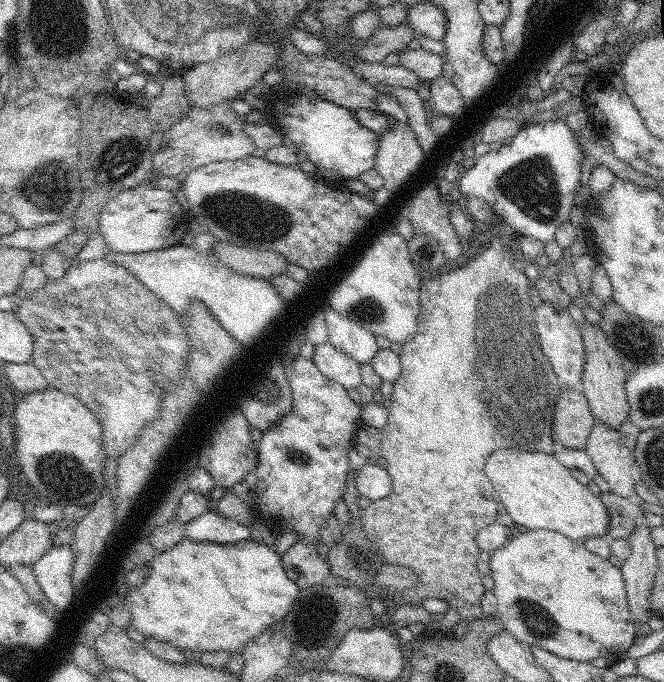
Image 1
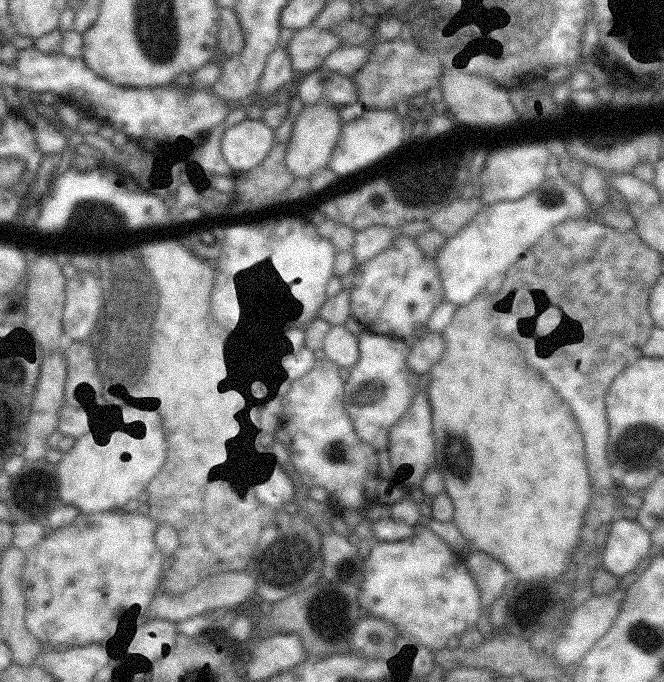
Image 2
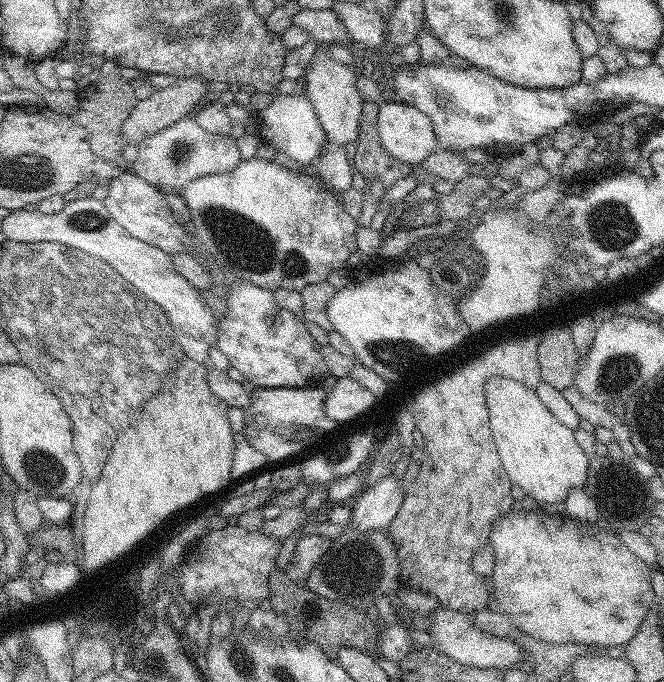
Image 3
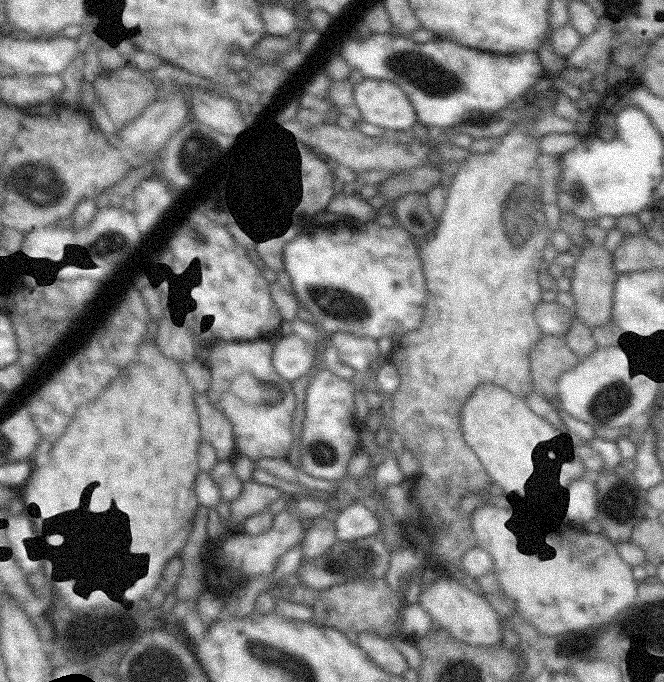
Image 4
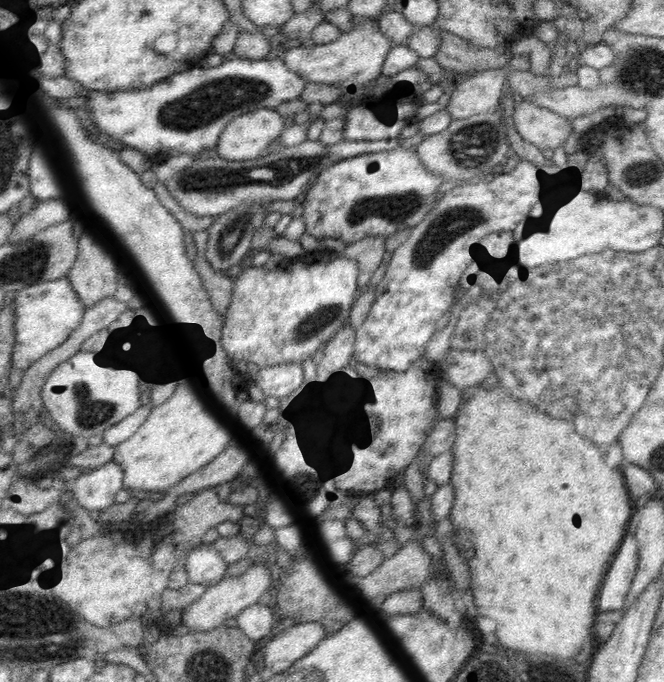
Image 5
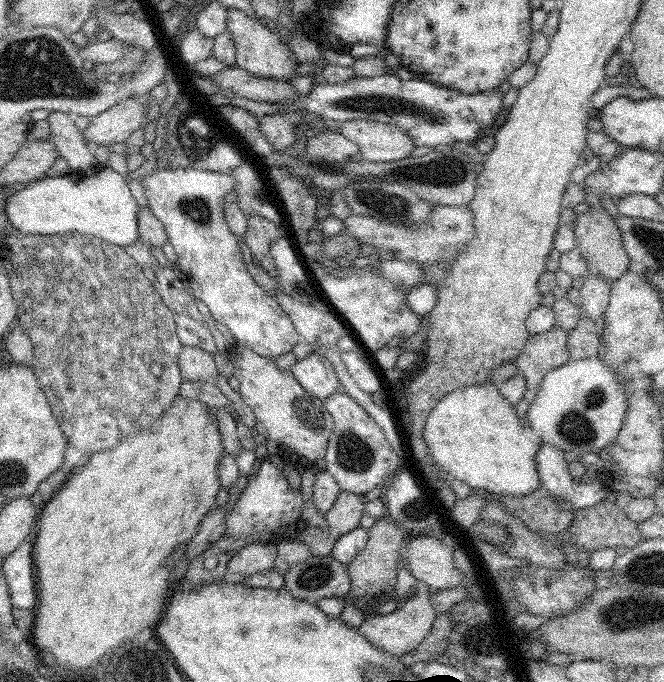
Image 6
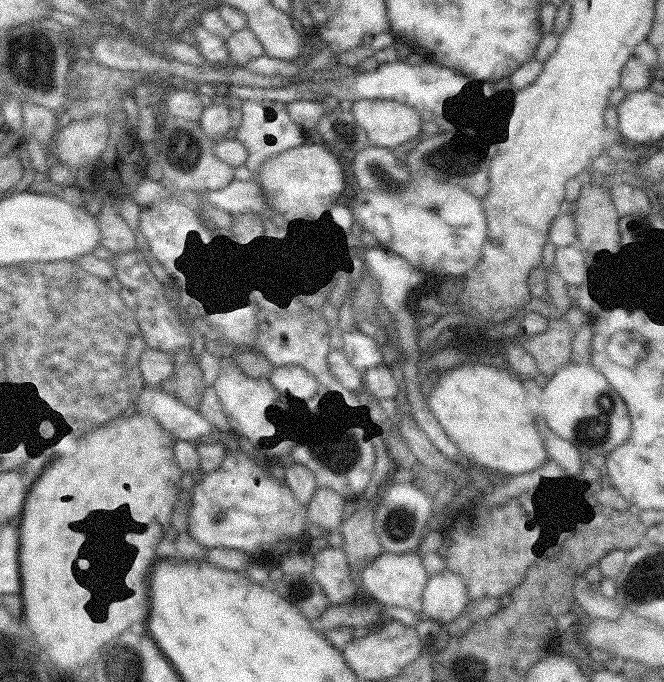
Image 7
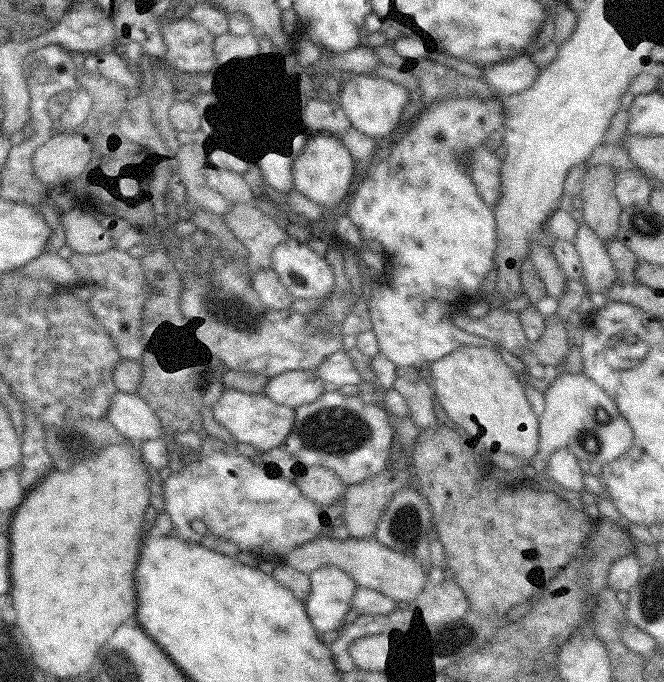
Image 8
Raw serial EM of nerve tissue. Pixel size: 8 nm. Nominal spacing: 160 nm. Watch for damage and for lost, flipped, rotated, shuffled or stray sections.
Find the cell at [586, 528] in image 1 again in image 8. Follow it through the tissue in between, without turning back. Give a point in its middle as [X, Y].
[477, 389]

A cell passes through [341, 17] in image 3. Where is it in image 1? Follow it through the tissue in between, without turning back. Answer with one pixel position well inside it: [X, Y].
[445, 96]

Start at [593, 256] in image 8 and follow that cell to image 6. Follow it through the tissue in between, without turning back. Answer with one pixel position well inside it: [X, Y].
[596, 290]

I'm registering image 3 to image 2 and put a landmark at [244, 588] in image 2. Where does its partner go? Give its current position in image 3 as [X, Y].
[391, 607]

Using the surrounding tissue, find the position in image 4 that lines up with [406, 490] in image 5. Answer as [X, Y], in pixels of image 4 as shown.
[229, 461]

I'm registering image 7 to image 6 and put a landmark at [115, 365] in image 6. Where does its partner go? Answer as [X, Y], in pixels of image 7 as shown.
[84, 369]

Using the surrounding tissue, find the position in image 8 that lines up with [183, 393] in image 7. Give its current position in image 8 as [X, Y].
[170, 407]

